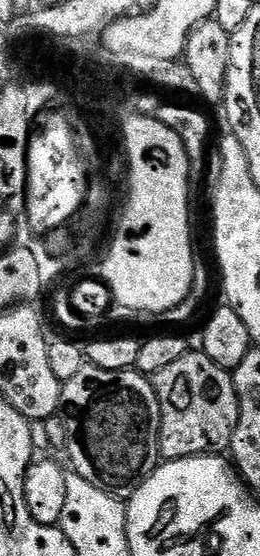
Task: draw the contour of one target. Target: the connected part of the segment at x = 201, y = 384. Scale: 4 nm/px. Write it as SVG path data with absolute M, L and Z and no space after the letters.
M190 351L182 359L178 359L178 363L170 363L170 367L155 373L151 382L160 404L160 456L164 461L220 455L231 450L240 408L229 370L215 365L203 351Z

